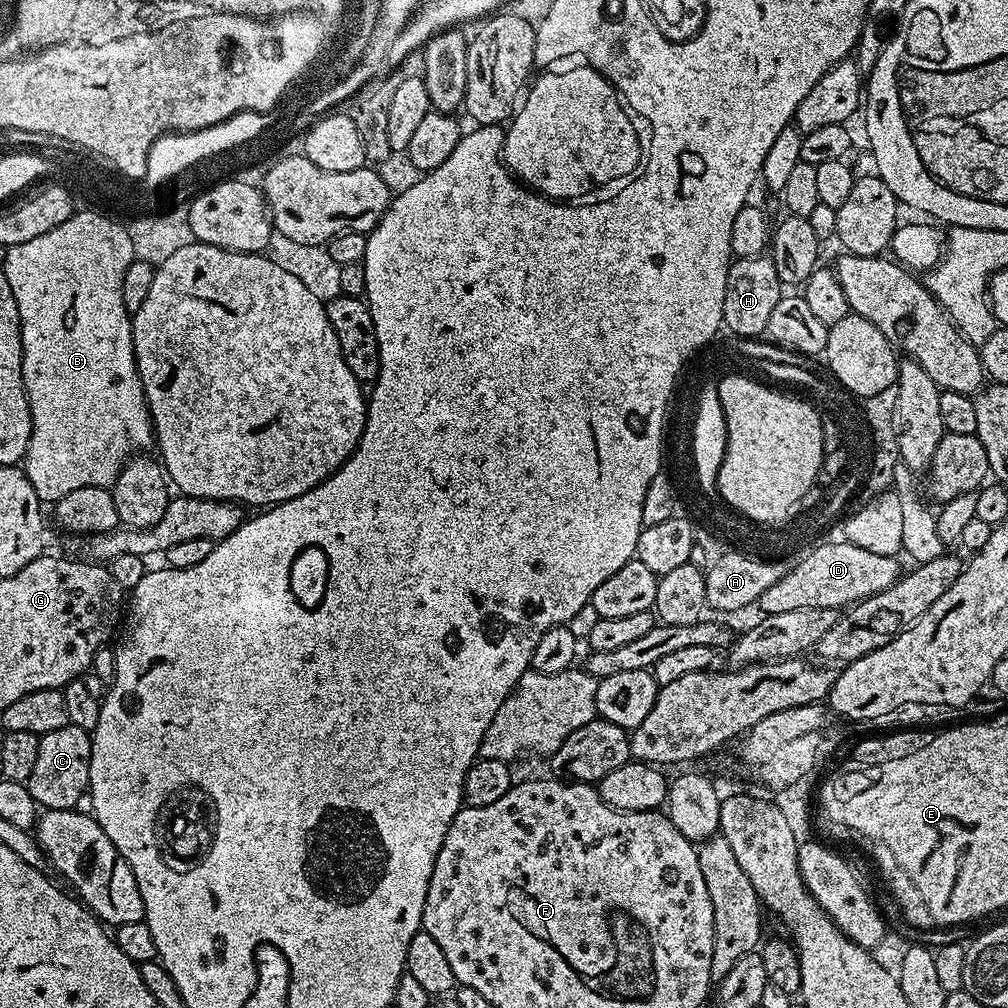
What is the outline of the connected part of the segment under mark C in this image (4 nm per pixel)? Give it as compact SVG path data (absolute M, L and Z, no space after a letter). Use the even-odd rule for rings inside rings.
M70 723L62 730L54 730L40 737L38 758L34 761L34 770L26 783L41 809L66 810L76 807L78 798L85 796L88 791L91 753L90 733Z

